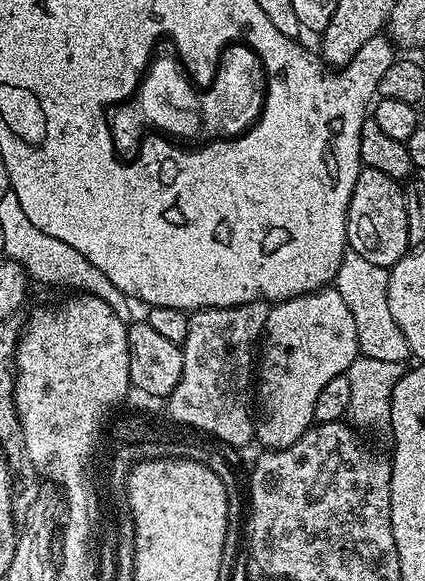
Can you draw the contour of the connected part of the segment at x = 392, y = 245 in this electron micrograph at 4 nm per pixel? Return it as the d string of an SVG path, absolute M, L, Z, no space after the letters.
M360 168L357 183L353 183L353 195L347 208L347 243L350 249L390 270L409 251L407 228L405 227L404 186L385 171Z

